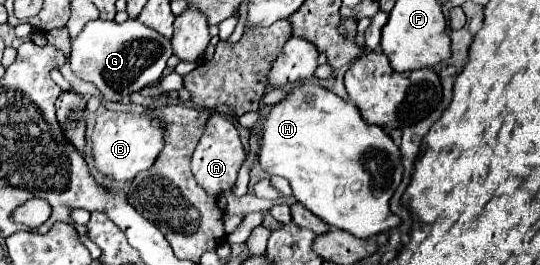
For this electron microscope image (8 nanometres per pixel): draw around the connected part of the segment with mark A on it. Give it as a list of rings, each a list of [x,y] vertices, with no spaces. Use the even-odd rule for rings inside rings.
[[[212,114],[208,118],[204,134],[192,154],[192,174],[198,180],[198,184],[208,194],[214,194],[214,196],[230,191],[237,181],[244,160],[246,160],[246,152],[240,142],[240,134],[238,134],[236,126],[228,118],[224,118],[220,114]]]

